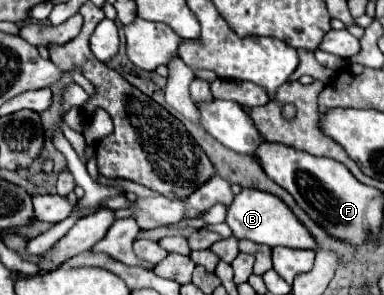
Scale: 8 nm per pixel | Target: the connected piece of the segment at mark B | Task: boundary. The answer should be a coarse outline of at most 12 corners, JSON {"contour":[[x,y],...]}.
{"contour":[[243,188],[225,224],[237,240],[311,248],[277,196]]}

